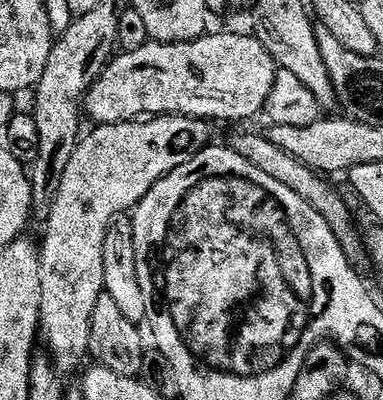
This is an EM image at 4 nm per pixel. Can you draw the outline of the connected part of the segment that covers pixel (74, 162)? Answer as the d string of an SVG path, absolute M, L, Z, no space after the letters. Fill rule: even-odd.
M118 124L99 125L93 128L93 132L87 136L85 134L81 141L77 144L75 151L71 155L70 163L67 164L66 171L63 172L59 181L56 183L56 195L48 215L46 223L46 231L44 233L44 243L40 245L40 269L39 269L39 285L40 285L40 321L41 336L48 345L47 352L53 363L53 368L62 375L74 372L87 359L91 348L92 337L92 317L93 309L97 305L97 300L103 296L103 287L107 284L108 263L104 255L106 251L106 239L108 237L108 229L112 225L112 221L120 214L127 211L131 212L136 204L152 189L154 183L161 181L170 171L176 170L182 165L181 161L168 161L168 169L160 169L160 141L120 141L120 126Z

